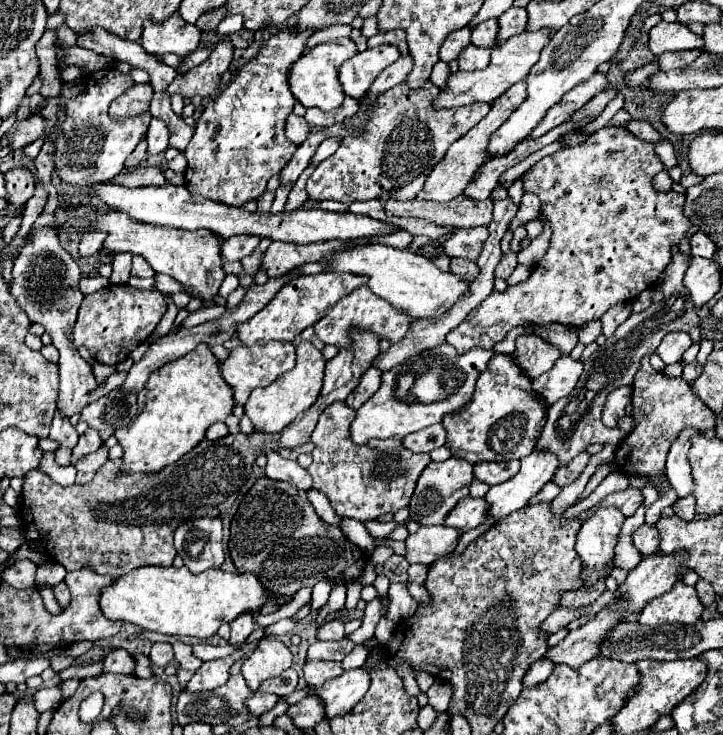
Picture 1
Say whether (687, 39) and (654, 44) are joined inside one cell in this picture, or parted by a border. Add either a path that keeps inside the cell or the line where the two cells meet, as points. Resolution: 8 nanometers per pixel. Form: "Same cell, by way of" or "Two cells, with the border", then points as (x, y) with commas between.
Same cell, by way of (671, 40)

